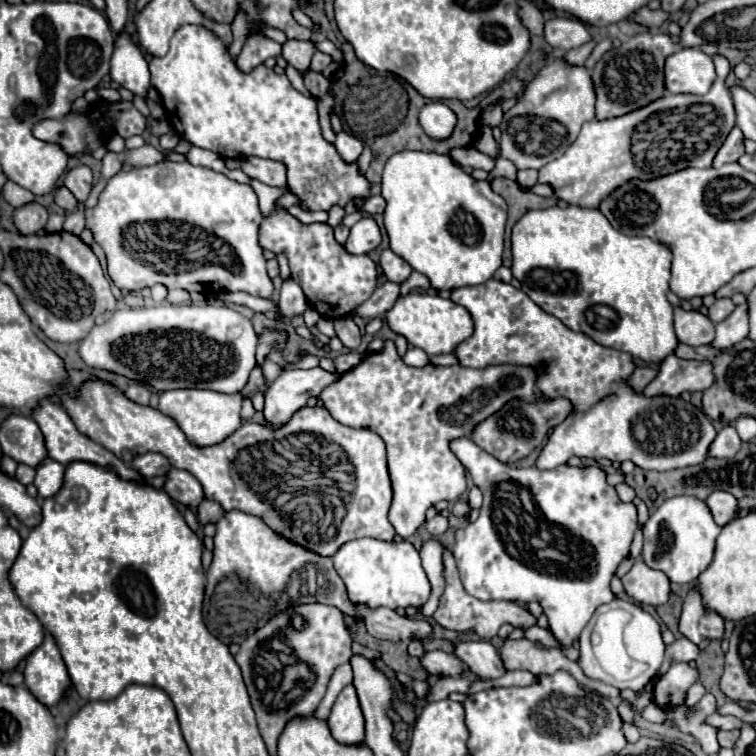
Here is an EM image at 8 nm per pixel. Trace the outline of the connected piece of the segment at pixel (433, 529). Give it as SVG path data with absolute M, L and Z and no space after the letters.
M436 514L432 520L426 520L424 526L426 526L428 534L432 534L432 536L440 536L440 534L446 532L446 528L448 528L448 520L446 520L444 516Z

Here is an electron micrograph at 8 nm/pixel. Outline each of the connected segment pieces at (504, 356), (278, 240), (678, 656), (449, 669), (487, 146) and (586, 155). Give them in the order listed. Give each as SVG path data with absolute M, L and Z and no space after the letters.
M490 278L480 286L458 288L454 290L454 302L468 308L474 320L474 336L470 336L468 340L464 340L464 344L456 348L456 356L462 366L470 366L470 368L486 368L492 364L542 366L544 374L538 378L536 384L538 390L544 396L554 396L554 398L564 396L574 404L574 414L570 414L550 434L548 444L542 448L536 460L536 468L540 470L558 468L566 464L570 456L592 458L592 460L608 458L612 462L632 460L636 466L644 470L660 470L660 472L702 464L706 460L708 448L716 438L716 430L710 424L710 420L704 416L702 410L694 408L692 404L686 404L682 398L670 398L670 396L646 398L642 392L634 392L632 388L628 388L624 384L624 378L628 378L634 370L634 358L630 354L614 348L606 348L602 344L596 344L590 336L572 332L552 314L546 314L540 306L536 306L522 290L502 280Z
M274 206L272 214L262 218L260 224L260 246L270 250L274 256L284 254L290 264L292 278L304 290L310 306L324 318L342 318L368 300L376 290L378 270L368 256L354 256L334 238L334 228L322 222L304 224L296 216L288 214L286 208Z
M688 638L676 640L674 644L670 644L666 648L666 658L664 658L664 664L660 668L660 674L664 674L670 668L670 664L674 664L674 662L692 662L692 660L696 660L698 652L700 652L698 646L692 644Z
M440 650L426 652L422 656L422 666L428 674L434 674L434 676L460 678L464 674L464 662L456 654L446 654Z
M484 126L484 128L480 130L480 136L478 136L478 140L476 140L476 150L482 152L482 154L486 154L486 156L490 156L492 160L498 158L498 144L496 144L496 140L492 138L492 130L490 130L488 126Z
M718 78L706 96L666 94L650 106L626 116L586 122L564 154L540 168L538 182L548 184L554 190L554 196L570 206L598 208L604 196L612 194L620 184L626 184L632 178L654 180L688 166L712 166L718 148L734 124L736 114L732 96L726 90L726 84Z

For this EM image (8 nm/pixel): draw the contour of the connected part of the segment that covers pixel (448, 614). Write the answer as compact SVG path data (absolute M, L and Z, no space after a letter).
M444 550L444 580L446 580L446 588L440 596L440 602L438 602L438 608L434 612L434 620L444 626L444 628L450 628L450 630L456 630L456 632L466 632L466 630L472 630L476 632L480 638L484 640L490 640L496 636L498 628L502 624L512 624L514 628L528 628L528 626L536 626L536 618L526 610L522 608L520 604L516 602L496 602L496 600L490 600L490 602L482 602L478 598L472 598L462 582L460 582L460 576L458 576L458 568L456 568L456 562L454 562L454 556L450 550Z

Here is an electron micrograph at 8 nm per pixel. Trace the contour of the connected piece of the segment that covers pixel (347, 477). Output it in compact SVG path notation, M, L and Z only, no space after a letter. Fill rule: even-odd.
M90 380L90 382L86 382L86 384L82 384L82 386L78 386L78 390L76 390L76 396L72 396L72 394L66 394L66 396L62 396L62 408L68 412L68 416L72 418L72 422L76 424L76 428L82 432L82 434L86 434L88 438L92 438L94 442L98 442L100 446L104 446L104 448L108 448L116 458L120 458L120 460L124 460L126 464L130 464L130 460L132 460L132 456L136 456L136 454L146 454L146 452L158 452L158 454L162 454L162 456L166 456L168 458L168 462L174 466L174 468L180 468L180 470L186 470L186 472L190 472L200 484L202 484L202 488L204 488L204 496L206 498L210 498L210 500L214 500L214 502L218 502L220 506L222 506L222 510L224 512L230 512L230 510L242 510L242 512L248 512L248 514L254 514L254 516L260 516L278 536L284 536L286 540L292 540L292 544L300 544L302 548L308 548L310 552L316 552L316 554L320 554L320 556L334 556L336 554L336 550L342 546L342 544L346 544L346 542L350 542L350 540L354 540L354 538L364 538L364 536L372 536L372 538L378 538L378 540L392 540L394 536L396 536L396 530L392 528L392 524L388 522L388 508L390 508L390 500L392 500L392 488L390 488L390 476L388 476L388 466L386 466L386 446L384 446L384 442L380 440L380 436L376 434L376 432L372 432L372 430L354 430L354 428L348 428L348 426L342 426L340 422L336 422L330 414L328 414L328 410L324 408L324 406L314 406L314 408L300 408L284 426L280 426L280 428L270 428L270 426L266 426L266 424L256 424L256 422L244 422L232 436L228 436L224 442L220 442L220 444L216 444L216 446L208 446L208 448L196 448L196 446L192 446L188 440L186 440L186 436L182 434L182 430L176 426L176 422L172 420L172 418L168 418L168 416L164 416L162 412L158 412L158 410L154 410L154 408L150 408L150 406L140 406L140 404L134 404L132 400L128 400L116 386L108 386L108 382L102 382L102 380ZM320 438L324 438L324 440L328 440L328 444L332 444L334 448L322 448L324 452L328 450L334 450L336 454L322 454L322 466L324 468L332 468L332 470L338 470L338 474L332 474L332 476L338 476L338 478L332 478L328 484L326 484L326 490L324 490L324 486L320 486L322 490L318 490L318 444L320 444ZM338 508L344 508L344 512L342 512L342 516L340 516L340 512L338 512Z

